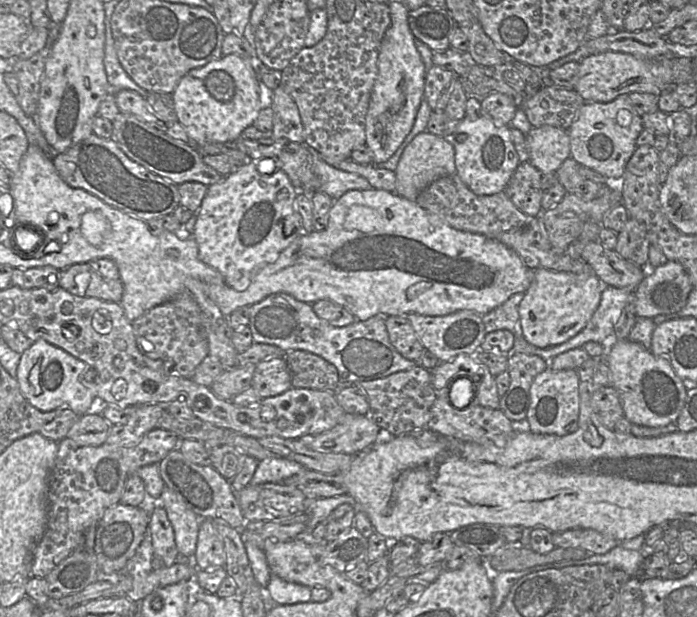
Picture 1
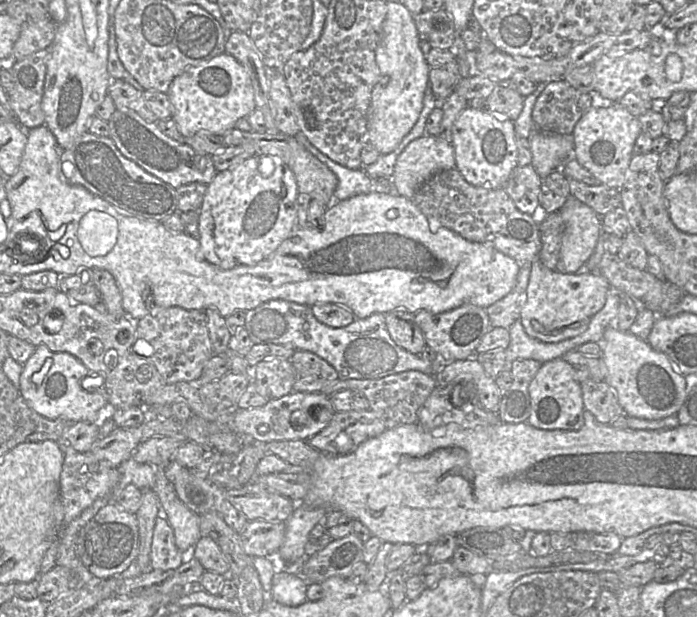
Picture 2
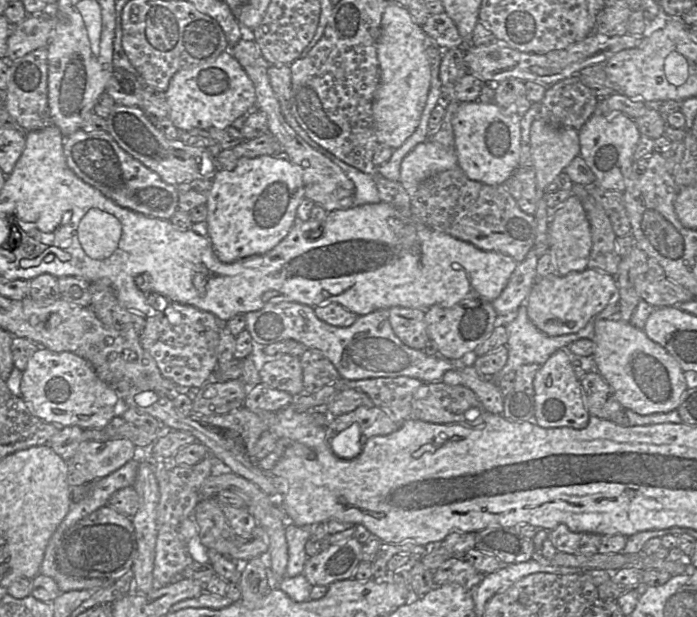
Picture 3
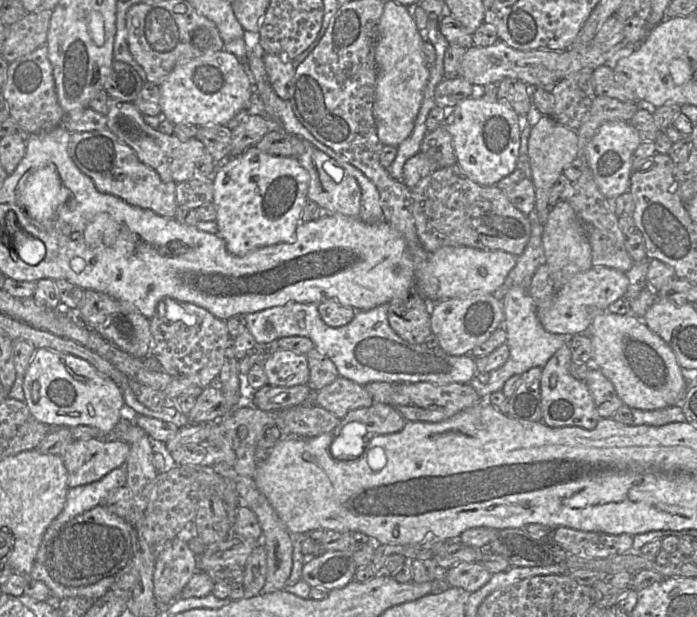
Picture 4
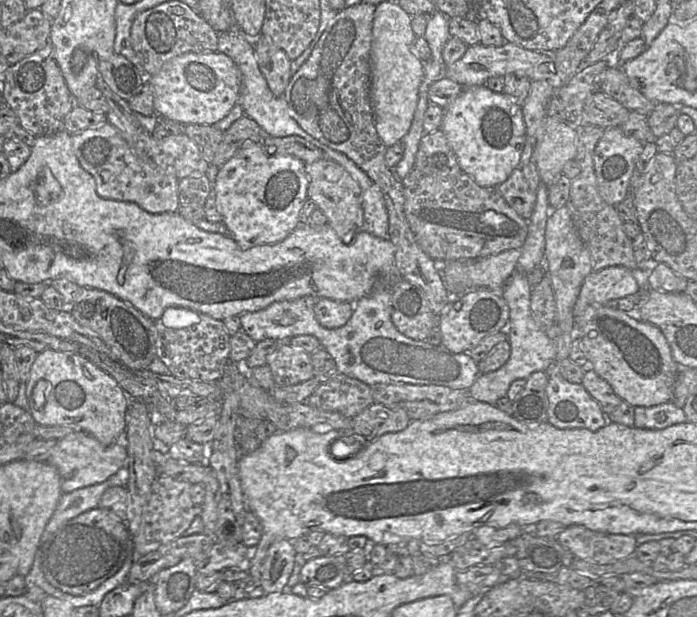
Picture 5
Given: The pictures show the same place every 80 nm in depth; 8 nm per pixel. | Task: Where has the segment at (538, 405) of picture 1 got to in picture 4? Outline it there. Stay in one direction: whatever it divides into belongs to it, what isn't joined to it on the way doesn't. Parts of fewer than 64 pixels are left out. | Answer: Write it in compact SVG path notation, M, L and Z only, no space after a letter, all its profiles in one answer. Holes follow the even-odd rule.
M564 344L542 368L540 380L542 422L552 428L574 426L592 430L597 426L601 417L585 382L570 374L570 361L569 346Z

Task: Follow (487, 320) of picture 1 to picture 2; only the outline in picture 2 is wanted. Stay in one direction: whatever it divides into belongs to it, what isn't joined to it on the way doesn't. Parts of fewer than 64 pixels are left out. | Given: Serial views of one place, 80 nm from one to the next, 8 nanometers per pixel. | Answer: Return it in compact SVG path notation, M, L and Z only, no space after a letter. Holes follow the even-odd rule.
M531 264L521 265L515 287L501 300L485 310L489 317L491 328L509 328L520 318L520 313L526 299L526 291L531 273Z

